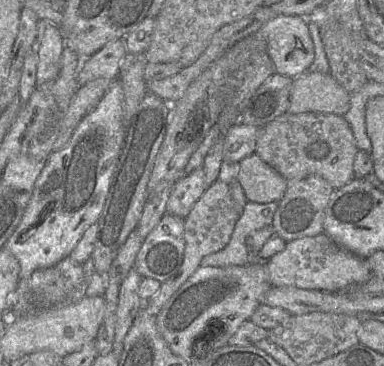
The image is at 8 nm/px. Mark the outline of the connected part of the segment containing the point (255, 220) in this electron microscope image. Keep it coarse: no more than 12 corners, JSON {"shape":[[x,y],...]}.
{"shape":[[278,202],[244,206],[229,243],[203,267],[264,264]]}

